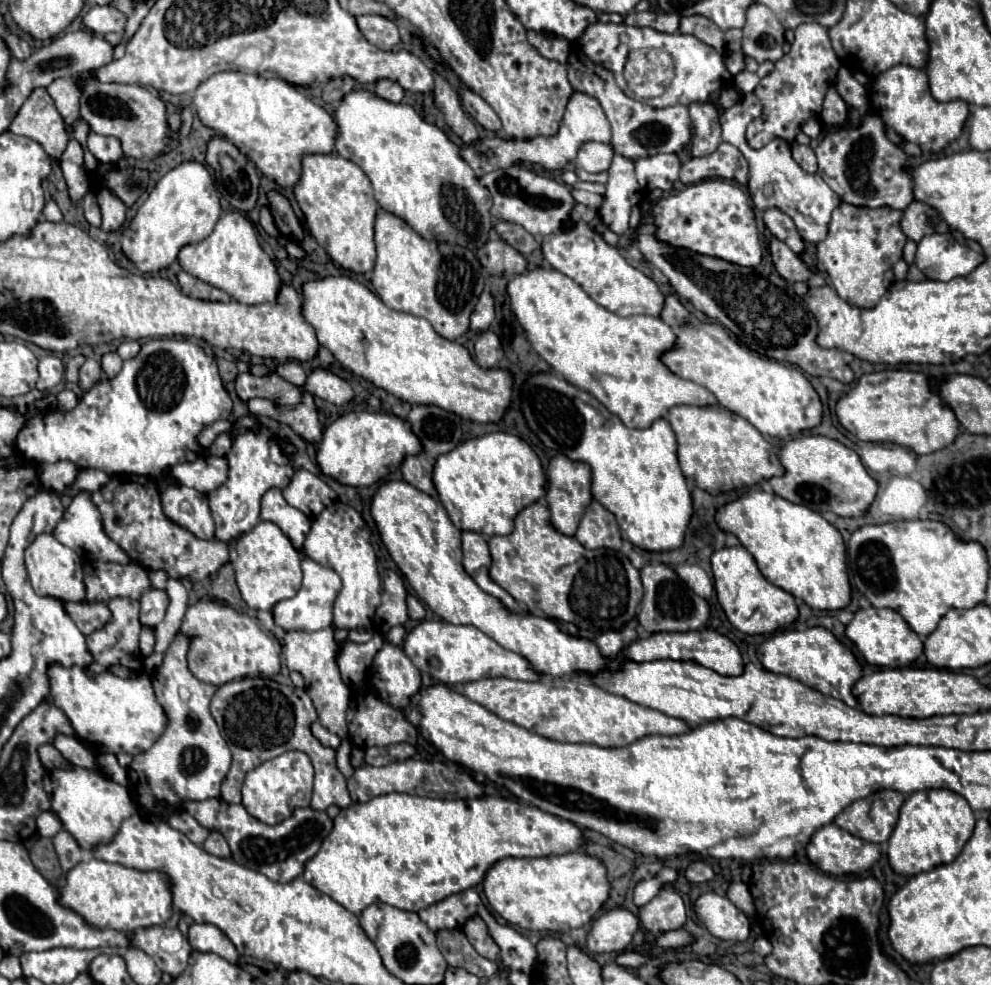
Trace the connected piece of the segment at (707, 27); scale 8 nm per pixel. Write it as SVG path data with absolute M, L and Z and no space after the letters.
M691 15L691 17L681 17L681 25L679 25L681 33L689 33L693 37L697 37L699 41L711 45L715 51L723 53L725 49L725 41L723 41L723 31L707 17L701 15Z

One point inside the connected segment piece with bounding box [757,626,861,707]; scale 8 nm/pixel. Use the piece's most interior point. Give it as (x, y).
(816, 657)

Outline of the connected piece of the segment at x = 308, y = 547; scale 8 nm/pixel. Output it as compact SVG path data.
M333 503L325 507L313 519L303 551L319 565L331 567L343 581L343 589L335 601L333 625L337 629L357 629L357 631L369 627L371 617L375 615L375 609L381 603L381 579L377 571L375 551L369 543L369 531L363 517L345 503Z

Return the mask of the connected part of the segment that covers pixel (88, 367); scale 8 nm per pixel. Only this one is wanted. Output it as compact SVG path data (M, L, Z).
M87 359L79 371L79 387L81 391L89 391L93 385L101 381L101 365L95 359Z

